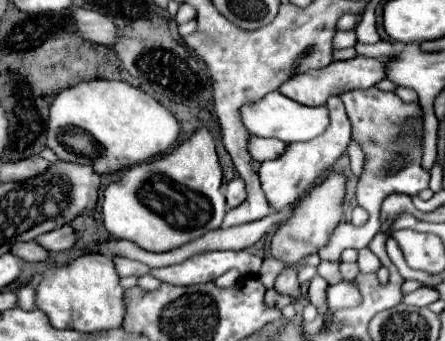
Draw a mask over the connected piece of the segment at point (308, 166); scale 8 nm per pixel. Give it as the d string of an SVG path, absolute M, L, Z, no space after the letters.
M331 96L327 100L327 108L331 112L331 124L321 136L317 136L311 142L287 144L287 150L281 158L261 162L259 180L261 180L261 188L265 192L265 198L271 206L271 210L283 210L287 206L297 204L335 166L335 162L341 158L341 154L347 152L352 135L352 126L345 106L339 96Z

